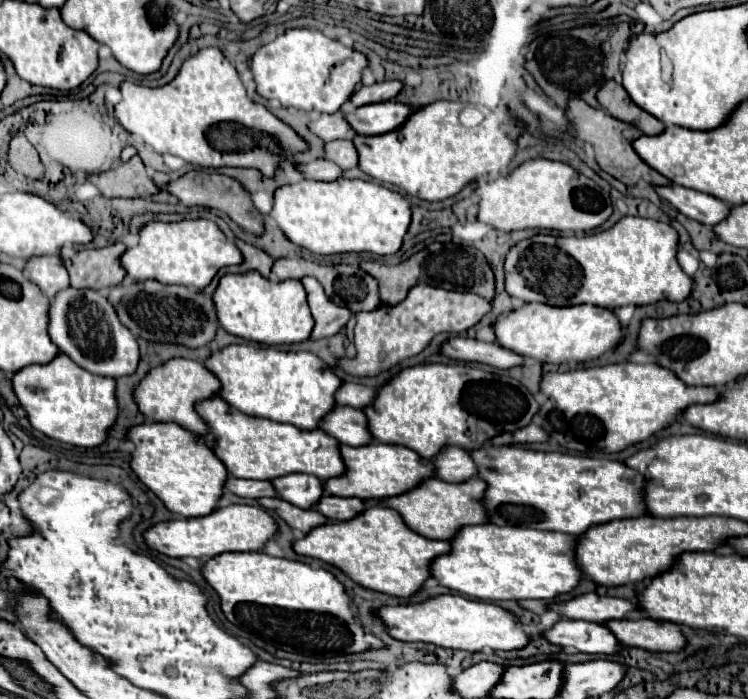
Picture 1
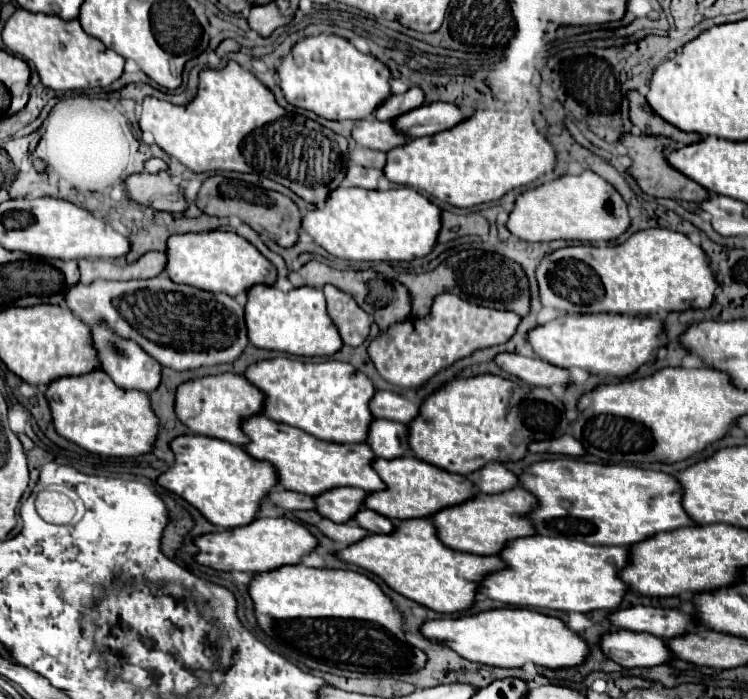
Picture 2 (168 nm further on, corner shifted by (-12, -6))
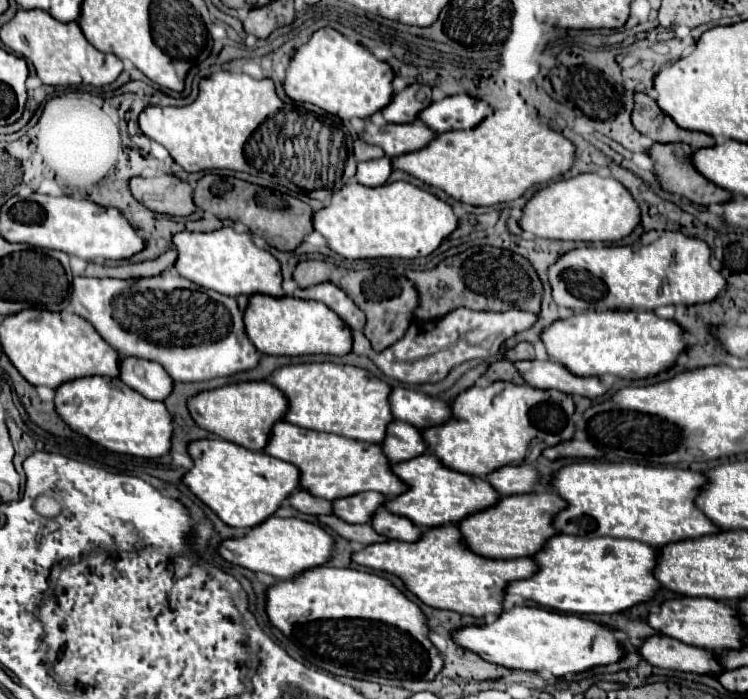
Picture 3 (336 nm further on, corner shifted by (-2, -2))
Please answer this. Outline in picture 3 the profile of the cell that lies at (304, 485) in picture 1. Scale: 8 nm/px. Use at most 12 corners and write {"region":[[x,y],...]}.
{"region":[[378,492],[332,502],[332,514],[366,524],[384,502]]}

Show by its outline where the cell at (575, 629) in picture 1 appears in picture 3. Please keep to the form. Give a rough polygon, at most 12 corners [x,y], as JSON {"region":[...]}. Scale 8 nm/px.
{"region":[[670,636],[638,646],[656,668],[720,674],[714,654]]}

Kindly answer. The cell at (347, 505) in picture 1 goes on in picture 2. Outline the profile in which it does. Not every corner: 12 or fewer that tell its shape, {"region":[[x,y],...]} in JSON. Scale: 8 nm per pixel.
{"region":[[368,508],[356,514],[356,522],[374,534],[392,534],[396,524]]}

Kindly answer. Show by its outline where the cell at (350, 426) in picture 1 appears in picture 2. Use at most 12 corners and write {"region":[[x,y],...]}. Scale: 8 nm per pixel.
{"region":[[372,422],[368,446],[378,458],[400,458],[410,450],[408,426]]}

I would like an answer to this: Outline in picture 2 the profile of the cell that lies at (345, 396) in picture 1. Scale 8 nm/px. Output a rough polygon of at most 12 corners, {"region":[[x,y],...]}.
{"region":[[376,392],[376,418],[410,424],[420,404],[396,392]]}

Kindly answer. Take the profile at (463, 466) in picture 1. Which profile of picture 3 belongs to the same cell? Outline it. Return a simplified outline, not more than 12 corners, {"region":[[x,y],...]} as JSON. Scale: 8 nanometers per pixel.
{"region":[[528,464],[490,472],[500,496],[526,494],[538,482]]}

